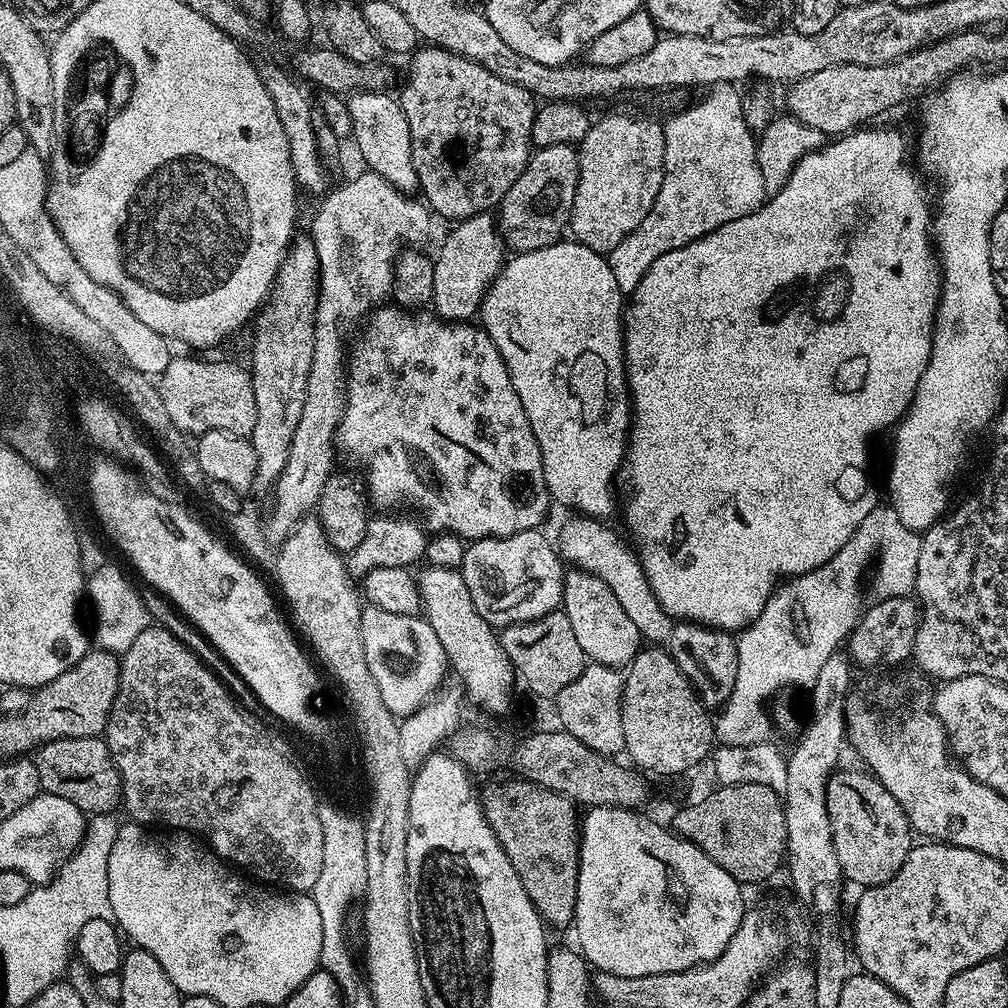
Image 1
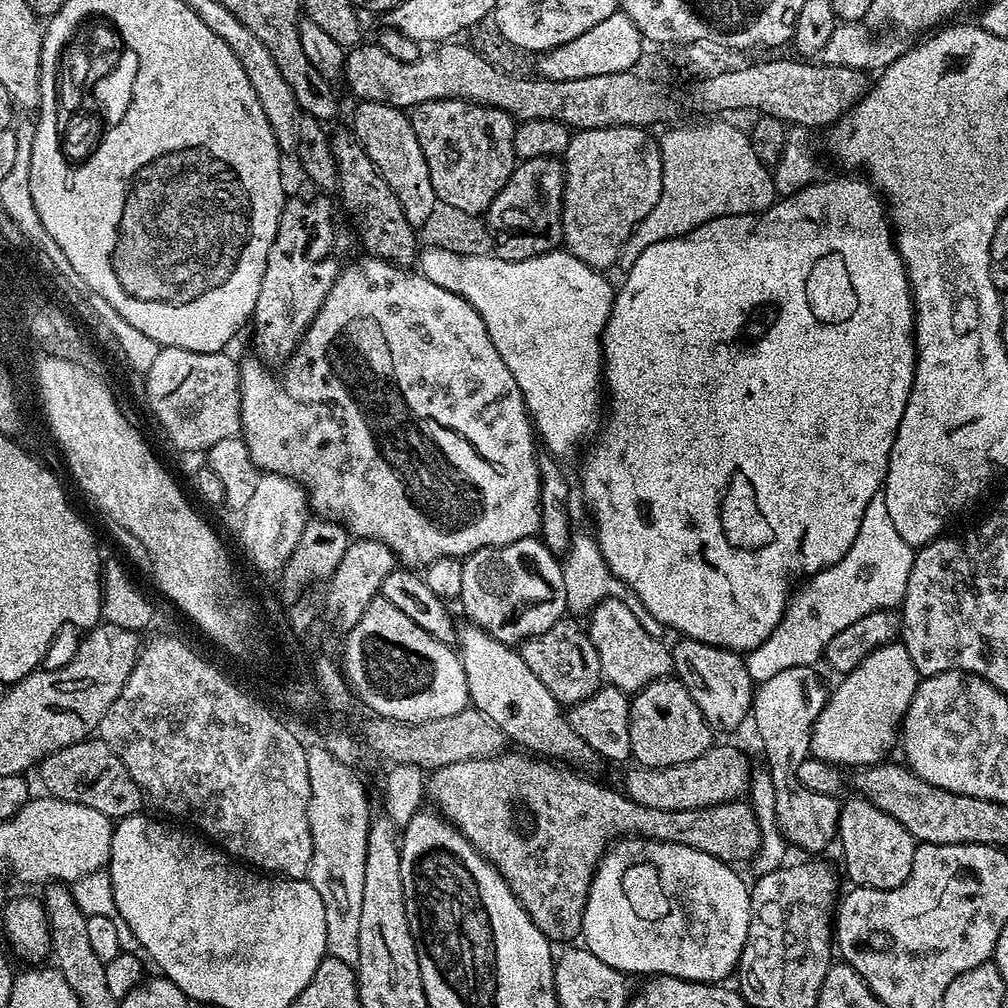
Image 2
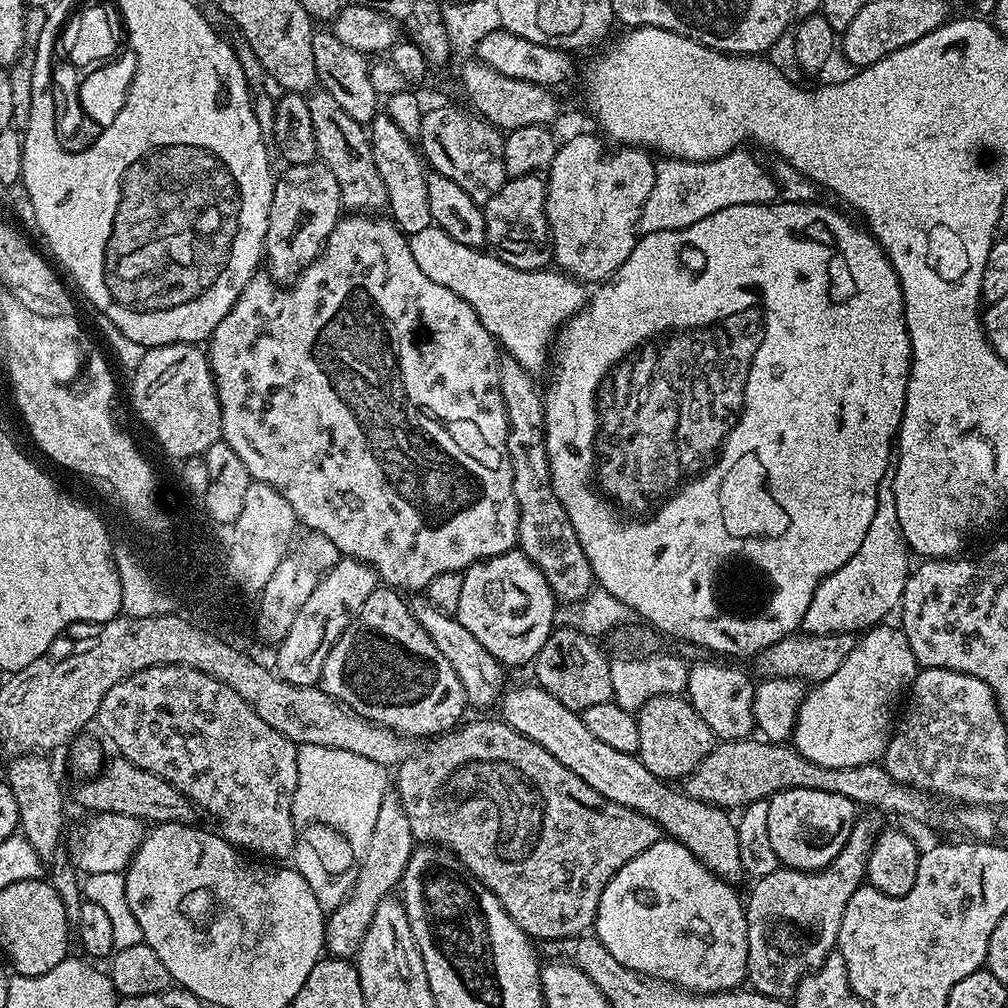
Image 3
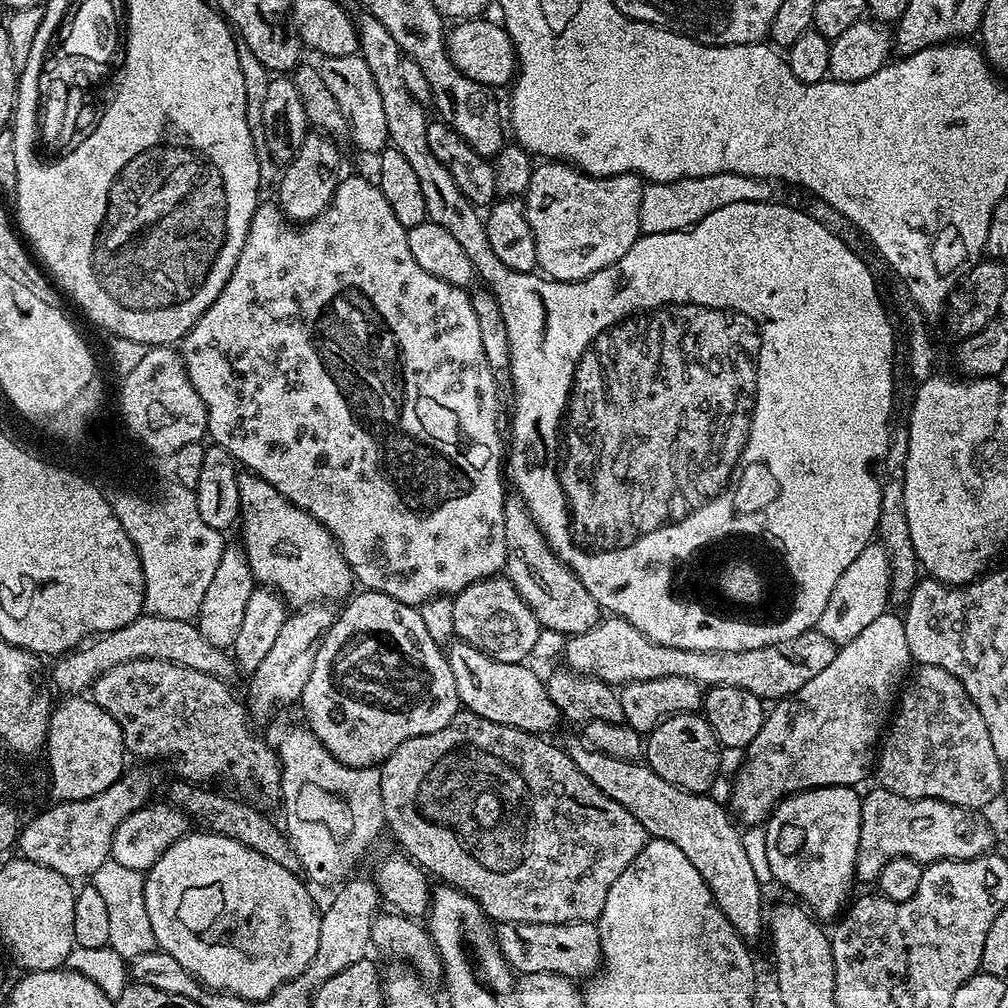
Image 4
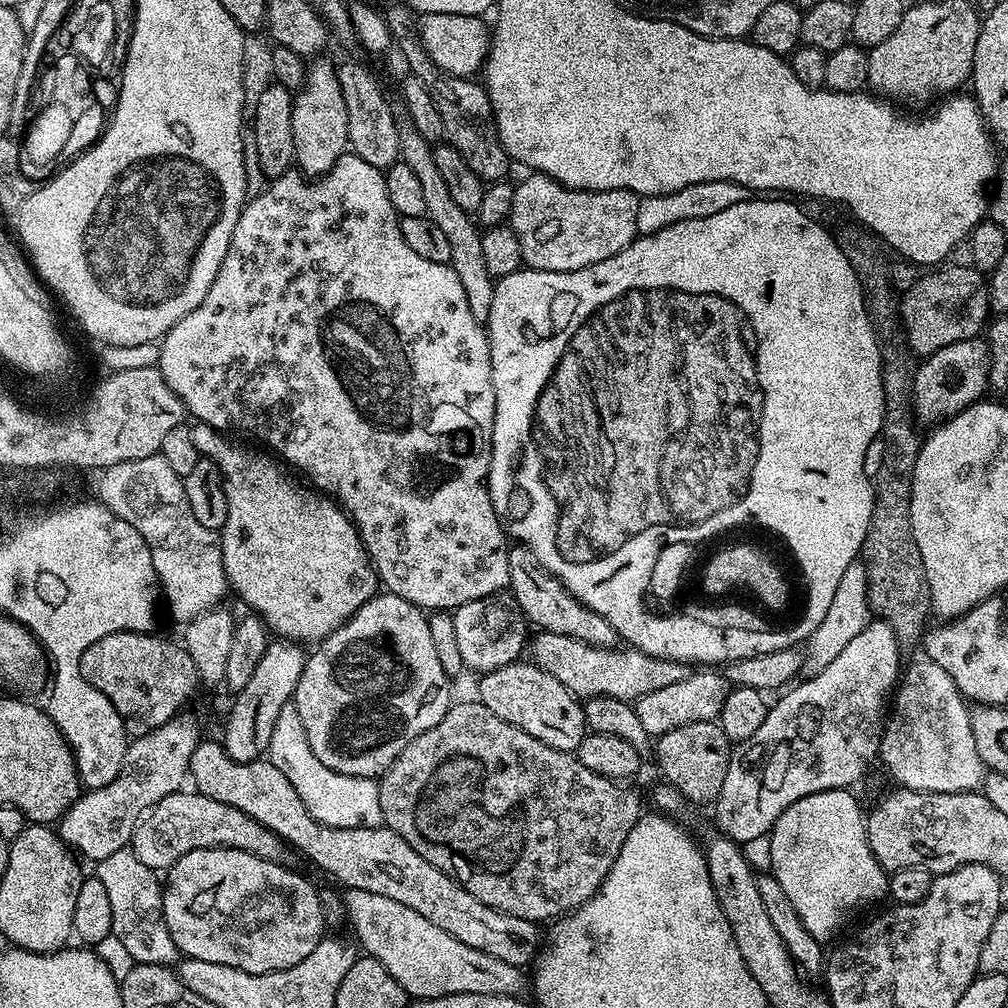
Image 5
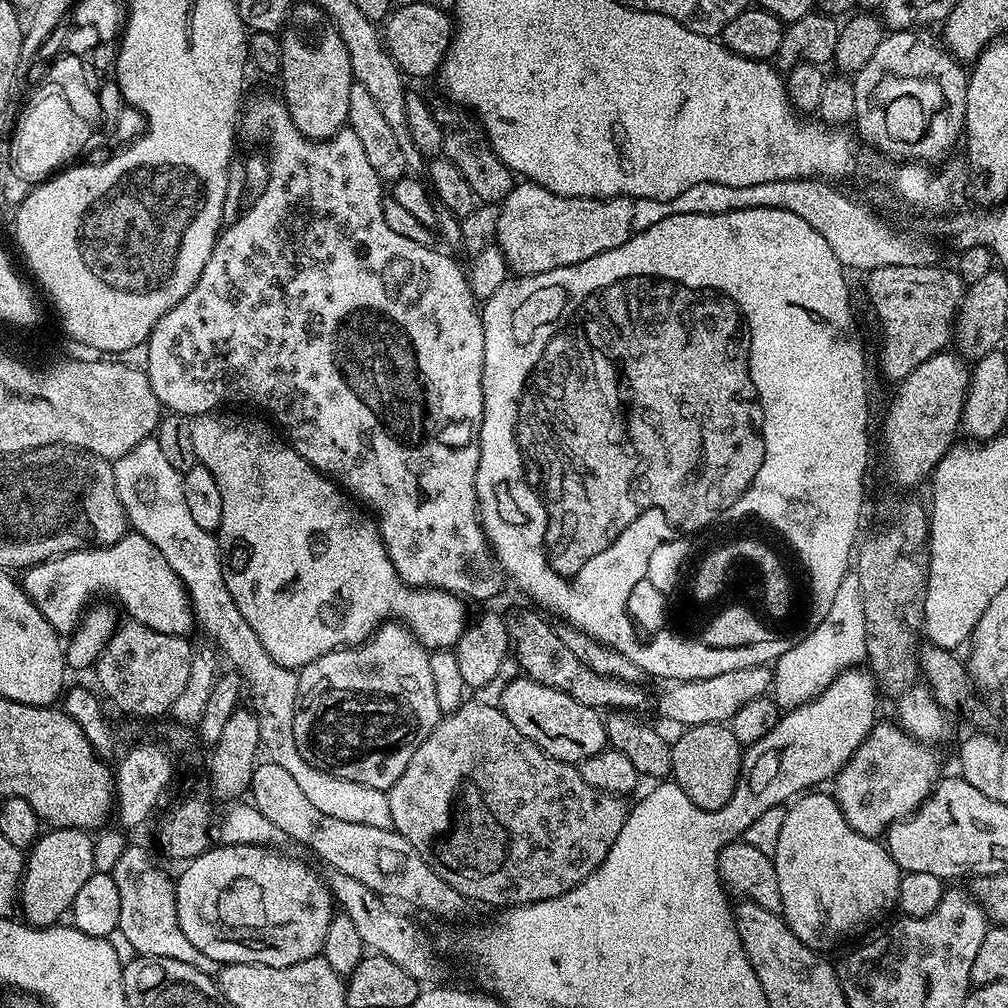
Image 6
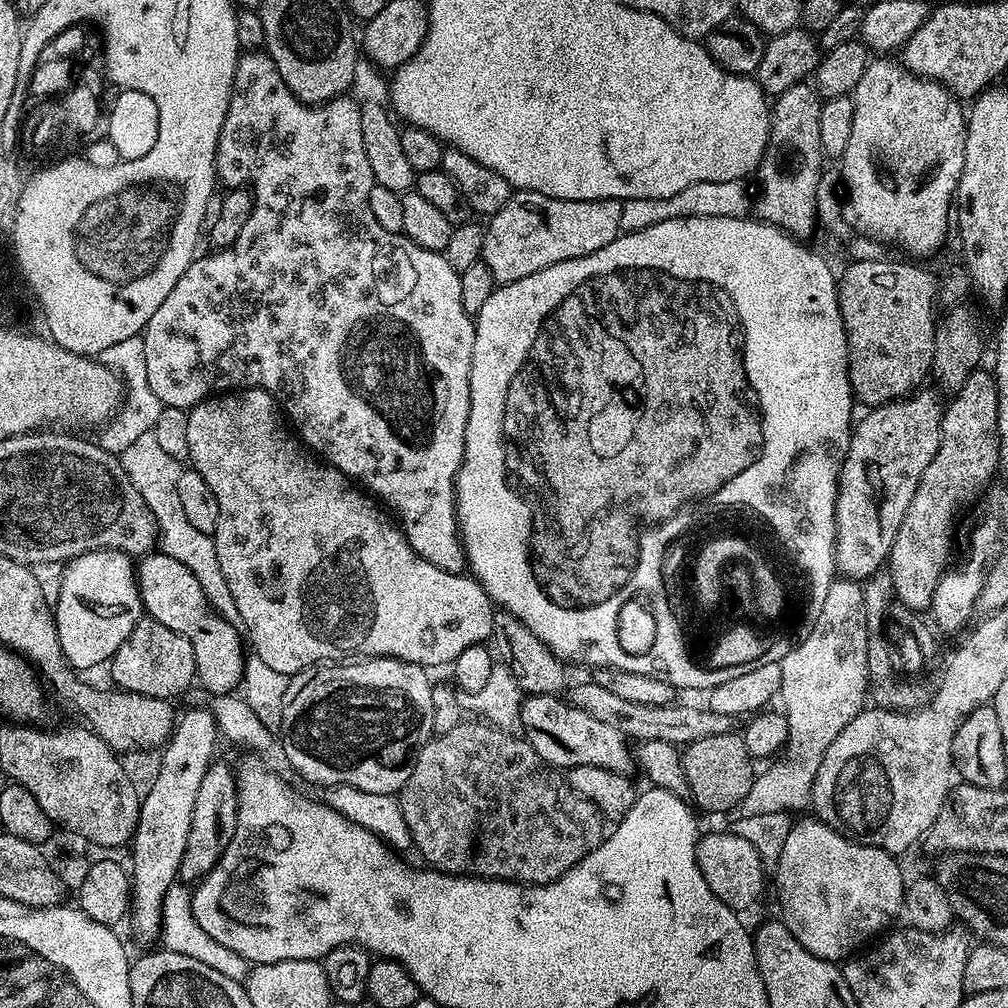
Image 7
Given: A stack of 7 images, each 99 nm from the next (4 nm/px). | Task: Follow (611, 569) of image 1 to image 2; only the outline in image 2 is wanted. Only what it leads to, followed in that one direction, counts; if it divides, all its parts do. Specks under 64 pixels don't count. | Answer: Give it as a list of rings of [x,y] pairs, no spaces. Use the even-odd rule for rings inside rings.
[[[573,533],[571,542],[568,544],[568,551],[564,554],[561,568],[563,570],[563,581],[566,587],[566,602],[568,612],[576,616],[589,613],[605,599],[625,599],[625,603],[630,606],[639,621],[642,622],[643,629],[652,637],[661,637],[664,626],[658,622],[643,606],[637,596],[629,595],[629,590],[617,576],[610,571],[605,559],[602,558],[600,544],[591,534]]]

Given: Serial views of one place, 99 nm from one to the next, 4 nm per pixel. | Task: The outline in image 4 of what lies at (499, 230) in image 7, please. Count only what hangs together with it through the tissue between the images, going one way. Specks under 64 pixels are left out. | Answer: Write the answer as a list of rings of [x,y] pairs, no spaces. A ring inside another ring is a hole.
[[[540,162],[532,169],[530,186],[524,193],[524,213],[534,234],[536,262],[539,271],[549,280],[585,280],[598,270],[616,264],[642,235],[638,210],[642,206],[645,181],[630,174],[587,176],[579,168],[563,162]]]

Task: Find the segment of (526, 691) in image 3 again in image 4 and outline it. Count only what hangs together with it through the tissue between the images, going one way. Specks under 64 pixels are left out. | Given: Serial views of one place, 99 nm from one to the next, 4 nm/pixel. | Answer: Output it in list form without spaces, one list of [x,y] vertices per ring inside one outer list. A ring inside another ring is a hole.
[[[583,742],[567,745],[566,751],[568,757],[578,766],[578,770],[582,770],[582,774],[586,774],[586,778],[590,778],[590,782],[594,782],[594,786],[598,786],[598,790],[602,790],[602,794],[606,794],[610,798],[614,798],[614,802],[626,806],[626,810],[630,810],[630,814],[634,814],[634,818],[638,818],[638,822],[642,822],[649,837],[665,840],[678,846],[678,850],[682,850],[682,854],[686,854],[686,858],[690,858],[690,866],[694,866],[694,870],[698,870],[698,874],[702,874],[702,882],[706,882],[718,910],[722,910],[722,914],[726,914],[726,922],[730,922],[730,926],[734,926],[734,930],[744,941],[753,942],[752,940],[759,938],[760,931],[765,931],[766,928],[766,904],[764,908],[764,896],[760,893],[762,885],[754,874],[753,866],[749,863],[749,856],[745,853],[741,829],[734,823],[733,817],[725,805],[724,809],[718,801],[711,800],[711,795],[687,792],[666,782],[666,778],[658,778],[658,774],[654,774],[654,770],[648,767],[647,763],[610,758]]]

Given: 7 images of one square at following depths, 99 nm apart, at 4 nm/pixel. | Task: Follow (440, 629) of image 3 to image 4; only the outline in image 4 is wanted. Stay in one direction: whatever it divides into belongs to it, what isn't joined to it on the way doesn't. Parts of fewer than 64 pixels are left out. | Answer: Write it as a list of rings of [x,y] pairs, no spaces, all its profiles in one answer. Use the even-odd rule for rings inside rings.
[[[463,642],[449,643],[446,655],[454,674],[458,698],[467,711],[490,718],[490,722],[498,722],[502,726],[514,726],[523,732],[537,734],[548,734],[556,723],[561,723],[561,714],[558,706],[551,701],[547,683],[534,669],[528,668],[527,663],[498,662]]]

